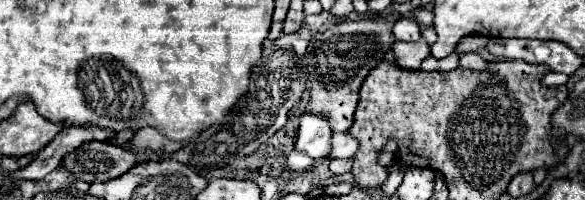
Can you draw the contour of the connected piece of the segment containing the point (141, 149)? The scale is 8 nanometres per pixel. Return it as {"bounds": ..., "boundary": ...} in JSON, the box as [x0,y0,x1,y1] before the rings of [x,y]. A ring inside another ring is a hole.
{"bounds":[133,127,183,161],"boundary":[[[151,127],[139,129],[139,131],[135,133],[135,137],[133,137],[133,147],[137,149],[137,151],[135,151],[137,161],[149,161],[147,153],[145,153],[147,147],[149,147],[151,151],[155,151],[155,153],[163,153],[163,151],[165,151],[165,153],[173,153],[173,151],[181,149],[181,145],[183,145],[183,143],[175,143],[175,141],[163,137],[157,129],[151,129]]]}

